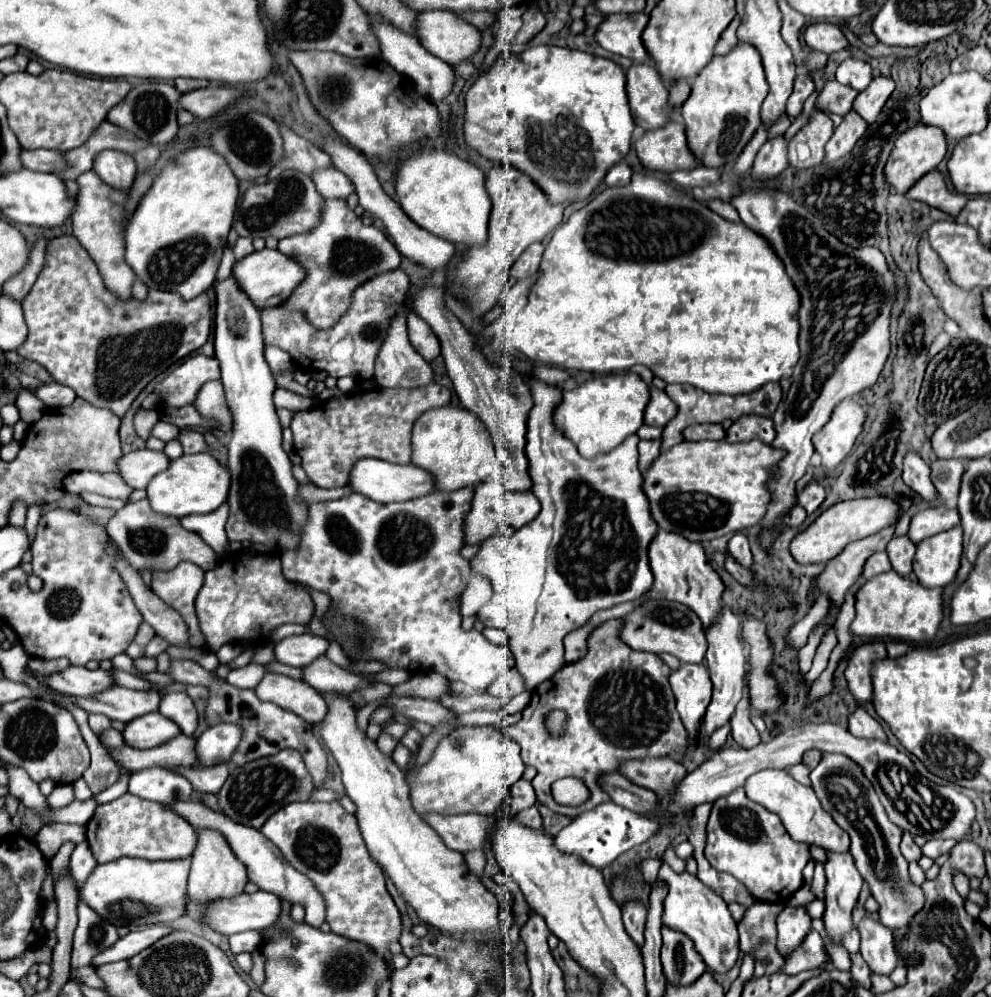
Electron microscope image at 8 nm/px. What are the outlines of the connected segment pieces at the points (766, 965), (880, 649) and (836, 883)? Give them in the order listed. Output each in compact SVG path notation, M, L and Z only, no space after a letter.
M754 902L738 922L740 950L754 956L754 978L778 972L782 958L776 950L776 914L782 904Z
M882 640L862 644L852 652L852 656L848 660L848 668L844 674L848 680L850 692L858 702L870 702L872 700L872 668L882 658L888 658L886 646Z
M828 854L826 862L826 888L824 888L824 930L832 942L842 944L842 936L854 930L852 910L856 906L862 878L850 854Z

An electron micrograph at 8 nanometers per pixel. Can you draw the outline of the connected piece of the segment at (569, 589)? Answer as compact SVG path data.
M504 354L504 364L510 366L512 370L516 370L524 382L528 384L528 388L532 390L532 400L534 400L534 406L532 406L532 412L528 414L528 430L526 430L526 458L530 462L530 478L532 478L532 494L540 500L540 514L536 520L532 520L528 526L522 526L520 530L516 530L512 536L492 536L488 540L482 542L482 548L480 552L470 560L472 564L472 572L476 574L482 574L486 578L490 578L492 582L492 588L494 588L494 596L488 604L484 604L480 608L480 612L476 614L480 618L480 622L484 626L496 626L500 630L506 632L508 636L508 648L512 650L514 658L516 658L516 670L520 672L520 676L524 678L524 686L528 692L532 692L536 686L540 686L542 682L546 682L548 678L552 678L564 664L564 636L570 634L572 630L578 630L582 628L596 612L600 610L608 610L620 602L628 602L632 598L638 598L640 594L644 594L644 590L648 590L648 586L652 586L652 572L650 572L650 566L648 566L648 542L654 538L658 526L656 522L652 520L652 514L650 514L650 506L648 506L648 498L644 498L644 478L638 470L638 442L640 438L634 434L632 438L628 438L628 442L624 442L624 446L616 446L616 450L612 450L612 454L604 454L604 458L594 458L594 460L586 460L586 458L580 458L580 454L576 454L576 446L572 446L572 440L568 440L564 434L560 434L558 426L554 424L554 412L556 412L556 406L560 406L560 398L564 394L564 390L560 390L558 386L554 384L546 384L542 380L538 380L532 370L532 362L528 360L520 360L512 354Z

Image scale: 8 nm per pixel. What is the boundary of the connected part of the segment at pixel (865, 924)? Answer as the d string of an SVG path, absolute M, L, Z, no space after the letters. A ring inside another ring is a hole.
M862 918L858 924L860 932L860 952L868 962L870 970L876 974L890 974L898 964L898 956L894 952L892 930L872 918Z

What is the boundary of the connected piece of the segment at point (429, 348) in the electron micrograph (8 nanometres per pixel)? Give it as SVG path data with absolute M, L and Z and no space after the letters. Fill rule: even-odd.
M408 312L408 336L410 336L412 346L418 350L418 354L426 358L428 362L440 356L442 348L440 348L438 336L422 318L418 318L416 312Z

